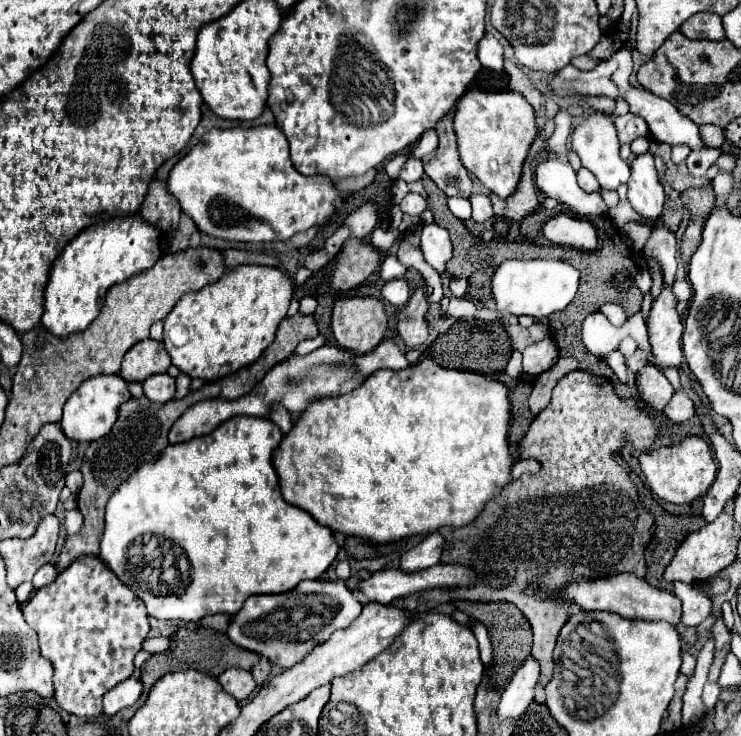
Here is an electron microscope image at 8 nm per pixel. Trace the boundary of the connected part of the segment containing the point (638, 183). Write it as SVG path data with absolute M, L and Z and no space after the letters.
M651 153L635 157L635 161L631 163L631 179L627 185L629 185L627 199L633 211L647 221L659 219L665 203L665 191L653 165Z

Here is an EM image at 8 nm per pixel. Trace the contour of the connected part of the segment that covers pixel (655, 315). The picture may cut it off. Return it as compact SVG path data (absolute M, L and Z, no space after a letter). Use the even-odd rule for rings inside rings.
M663 283L659 297L651 307L647 327L649 327L649 341L655 353L655 365L679 367L683 361L681 349L683 323L677 313L677 297L673 295L671 285Z

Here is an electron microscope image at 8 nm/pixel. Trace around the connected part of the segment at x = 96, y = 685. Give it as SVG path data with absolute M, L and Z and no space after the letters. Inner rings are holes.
M95 555L79 557L59 573L49 587L37 589L25 603L23 617L39 637L41 655L53 665L53 685L59 707L81 717L103 715L101 697L133 673L133 657L139 653L141 643L149 633L149 617L143 601L117 579L103 559Z

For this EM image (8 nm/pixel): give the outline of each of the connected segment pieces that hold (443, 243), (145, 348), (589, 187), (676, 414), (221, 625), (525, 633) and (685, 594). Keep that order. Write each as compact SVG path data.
M437 223L425 225L421 235L421 251L429 265L433 265L439 273L445 271L445 263L451 259L451 239L449 231Z
M145 339L135 343L123 357L121 377L125 381L143 383L147 377L155 373L165 373L171 365L171 357L165 351L161 341Z
M581 167L577 171L577 181L579 181L579 187L585 189L585 191L597 191L599 185L597 185L597 179L593 177L593 173L589 173L585 167Z
M675 393L675 395L671 397L671 401L667 403L667 407L663 409L663 413L665 413L671 421L675 421L675 423L687 421L687 419L691 419L691 417L695 415L693 401L691 401L687 395L683 395L683 393Z
M217 613L217 615L207 615L205 619L201 619L201 623L203 623L205 627L209 627L209 629L215 629L215 631L223 631L223 633L225 633L225 631L229 629L231 617Z
M457 601L455 605L459 611L479 619L487 627L489 639L493 645L493 665L487 667L487 675L489 675L489 683L491 683L489 687L503 689L511 681L511 677L517 671L517 667L521 665L521 661L525 661L525 657L529 657L529 653L531 653L531 625L529 625L529 621L513 603L505 603L505 601L495 601L495 603Z
M673 582L674 593L682 602L681 621L687 626L698 626L712 612L712 600L699 593L693 586Z

